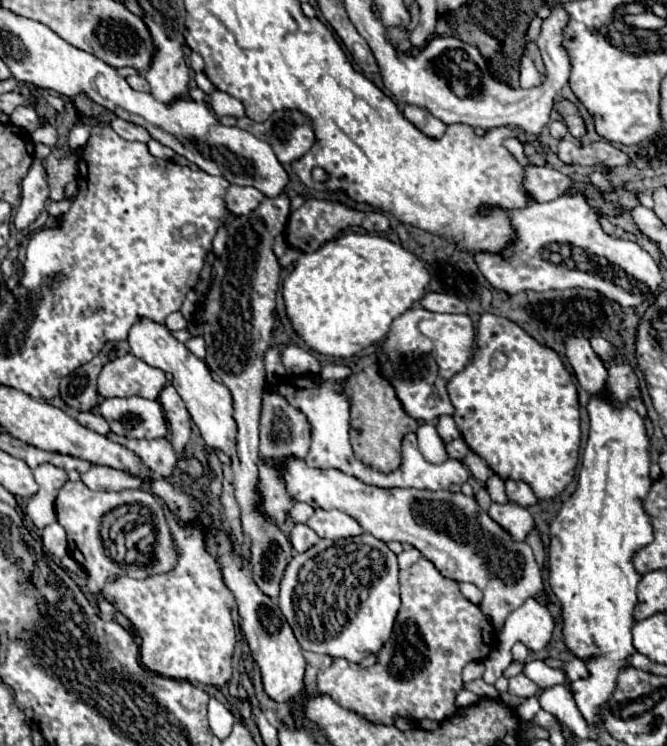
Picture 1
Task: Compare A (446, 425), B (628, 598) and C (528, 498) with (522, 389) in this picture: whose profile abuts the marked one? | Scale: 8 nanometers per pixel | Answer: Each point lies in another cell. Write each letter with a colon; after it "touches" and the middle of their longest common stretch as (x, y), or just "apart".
A: touches (457, 426)
B: touches (579, 463)
C: touches (527, 485)

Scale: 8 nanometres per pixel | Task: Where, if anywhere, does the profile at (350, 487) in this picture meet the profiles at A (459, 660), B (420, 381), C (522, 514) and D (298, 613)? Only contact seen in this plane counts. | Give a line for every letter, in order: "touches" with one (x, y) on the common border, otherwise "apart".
A: touches (439, 571)
B: apart
C: touches (503, 528)
D: touches (376, 537)

